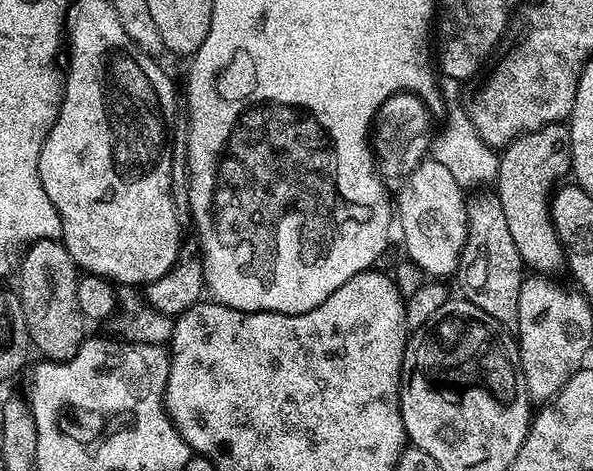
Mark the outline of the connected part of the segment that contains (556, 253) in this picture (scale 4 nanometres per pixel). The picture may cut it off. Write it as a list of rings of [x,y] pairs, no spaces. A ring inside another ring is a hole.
[[[564,123],[523,133],[505,145],[499,154],[494,192],[502,203],[514,247],[518,247],[518,255],[533,274],[555,275],[565,268],[566,245],[558,239],[550,202],[554,190],[567,178],[564,176],[569,176],[571,168],[572,130]]]

